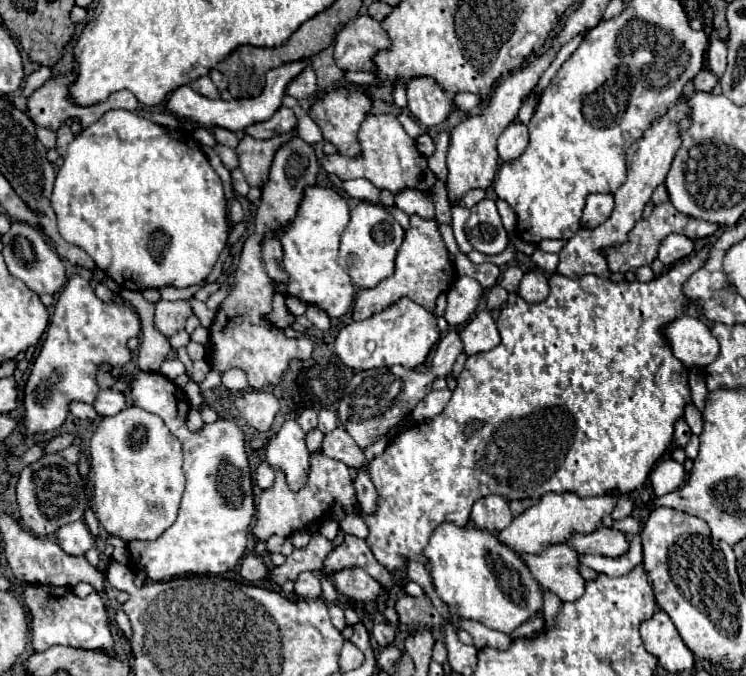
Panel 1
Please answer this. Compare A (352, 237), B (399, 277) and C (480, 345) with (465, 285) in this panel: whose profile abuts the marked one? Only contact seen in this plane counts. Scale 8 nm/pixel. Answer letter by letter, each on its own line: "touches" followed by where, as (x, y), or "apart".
A: apart
B: touches (453, 284)
C: touches (470, 318)

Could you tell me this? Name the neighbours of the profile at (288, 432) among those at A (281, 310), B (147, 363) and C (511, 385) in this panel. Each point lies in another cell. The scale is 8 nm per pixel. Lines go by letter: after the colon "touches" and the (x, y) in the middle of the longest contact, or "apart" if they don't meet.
A: apart
B: apart
C: touches (287, 481)

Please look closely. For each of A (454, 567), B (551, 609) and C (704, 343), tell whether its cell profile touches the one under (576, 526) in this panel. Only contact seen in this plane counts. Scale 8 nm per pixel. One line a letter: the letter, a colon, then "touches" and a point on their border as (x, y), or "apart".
A: touches (506, 546)
B: apart
C: apart

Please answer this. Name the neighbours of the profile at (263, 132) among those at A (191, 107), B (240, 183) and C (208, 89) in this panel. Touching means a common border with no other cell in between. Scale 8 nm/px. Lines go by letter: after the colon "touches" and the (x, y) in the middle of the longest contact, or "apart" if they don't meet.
A: touches (262, 120)
B: apart
C: apart

